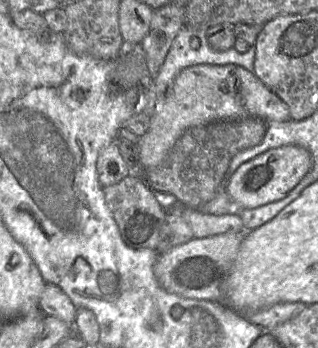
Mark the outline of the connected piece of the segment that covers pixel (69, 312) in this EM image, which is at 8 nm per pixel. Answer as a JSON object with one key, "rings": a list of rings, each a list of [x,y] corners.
{"rings":[[[46,284],[39,299],[39,309],[45,316],[54,316],[74,326],[76,307],[59,286]]]}

